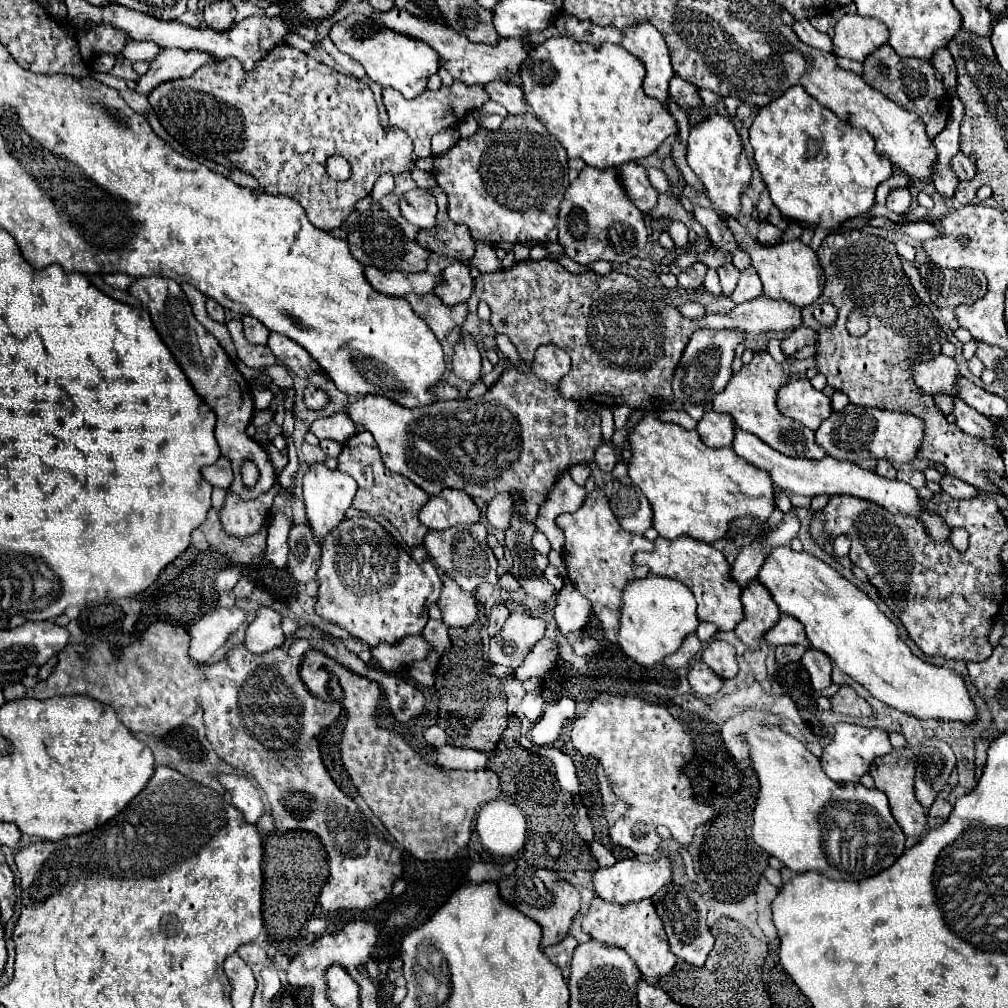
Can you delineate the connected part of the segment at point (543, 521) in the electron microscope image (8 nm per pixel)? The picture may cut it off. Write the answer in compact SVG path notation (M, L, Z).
M564 471L550 489L546 503L538 511L536 527L548 537L554 551L562 551L564 547L564 535L556 527L556 517L564 511L576 511L584 503L584 499L586 499L586 489L576 485L568 471Z

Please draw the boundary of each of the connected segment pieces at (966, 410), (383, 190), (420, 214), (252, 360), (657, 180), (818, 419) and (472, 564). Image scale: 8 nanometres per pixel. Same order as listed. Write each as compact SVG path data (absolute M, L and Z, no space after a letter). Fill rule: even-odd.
M956 399L954 417L956 417L956 425L964 433L968 433L972 437L980 437L980 439L992 439L994 437L994 423L992 423L992 419L980 415L978 411L974 411L970 405L962 403L960 399Z
M385 173L377 180L373 187L372 198L373 203L378 204L379 201L389 192L393 190L394 187L387 187L387 178L391 181L394 181L394 178L389 174Z
M410 189L400 199L400 213L416 227L434 227L436 223L436 199L428 189Z
M232 319L226 323L230 335L232 335L232 341L238 349L238 357L240 361L250 367L250 369L258 369L258 367L264 367L264 365L272 365L276 363L276 357L272 355L272 351L266 347L266 345L252 345L246 337L244 337L244 331L242 331L242 323Z
M648 167L648 169L646 169L646 175L648 175L652 187L654 187L658 193L672 195L672 185L670 185L670 181L666 179L666 175L664 175L660 169L656 169L656 167Z
M806 377L792 379L780 387L776 403L782 415L806 425L812 431L816 431L832 413L830 397L826 397L822 391L816 391Z
M482 523L458 525L444 531L430 531L424 539L424 545L442 573L450 575L462 590L473 592L483 582L496 585L498 582L498 561L486 545L486 527Z

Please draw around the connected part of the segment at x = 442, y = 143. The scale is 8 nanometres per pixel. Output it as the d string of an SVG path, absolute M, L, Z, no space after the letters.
M458 125L450 127L450 131L442 131L442 133L434 135L434 139L432 139L432 153L444 153L444 151L448 151L450 147L456 145L458 139L460 139Z

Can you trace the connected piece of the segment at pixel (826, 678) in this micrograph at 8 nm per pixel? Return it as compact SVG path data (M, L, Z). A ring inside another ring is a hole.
M806 649L806 653L802 655L802 665L808 669L810 679L812 679L812 687L816 691L826 689L832 681L830 681L830 659L818 651L818 649Z

